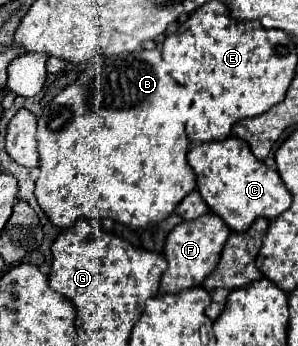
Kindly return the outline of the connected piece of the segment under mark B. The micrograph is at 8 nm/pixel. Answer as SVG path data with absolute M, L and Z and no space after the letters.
M139 49L127 55L115 55L115 57L105 57L105 61L101 61L99 65L89 67L87 71L83 71L71 85L67 85L65 89L59 91L59 95L43 109L43 115L37 119L37 141L39 141L39 157L41 157L41 173L35 181L35 197L39 207L47 213L47 217L51 219L53 225L67 229L73 227L77 219L101 219L101 217L111 217L131 229L143 229L155 223L161 223L163 219L167 219L175 207L183 201L183 197L187 197L191 193L191 189L197 187L195 183L195 173L189 169L187 161L187 151L189 151L189 139L185 135L185 123L189 119L189 109L191 109L193 97L191 93L179 85L171 73L167 71L163 59L161 59L161 51L159 49Z

